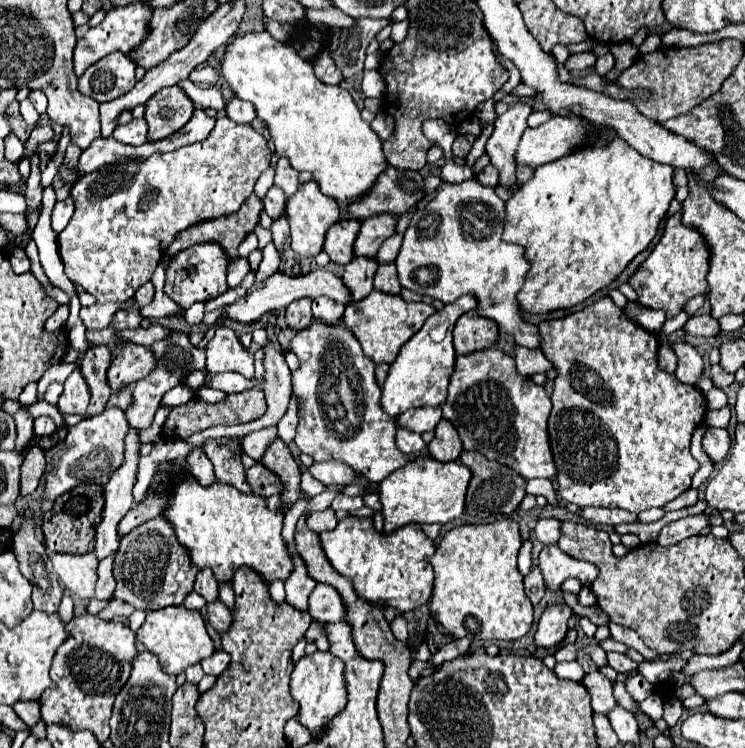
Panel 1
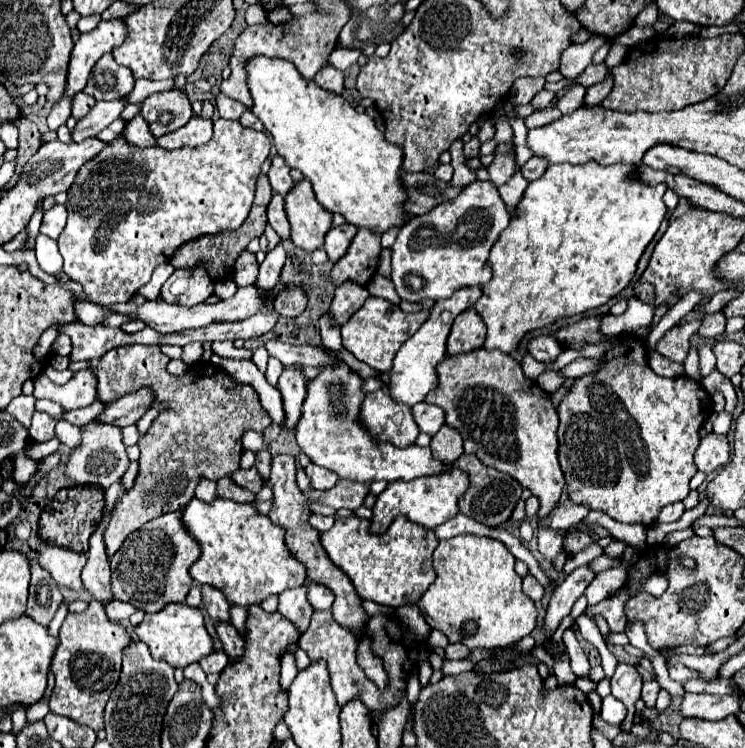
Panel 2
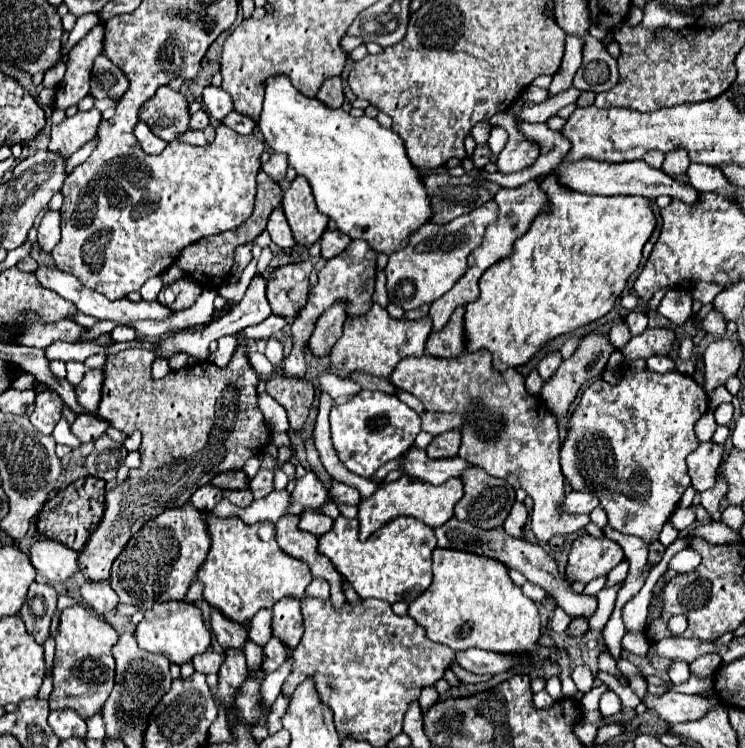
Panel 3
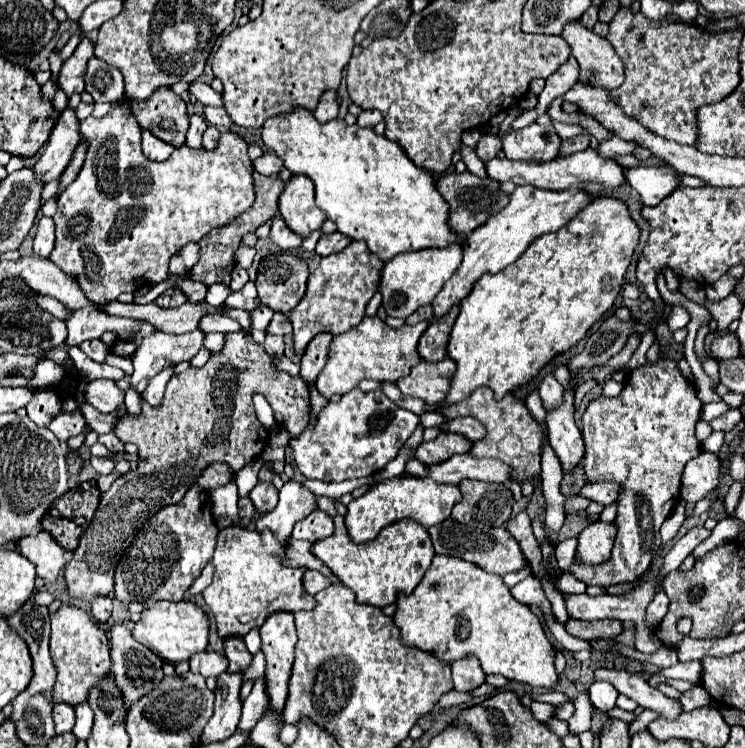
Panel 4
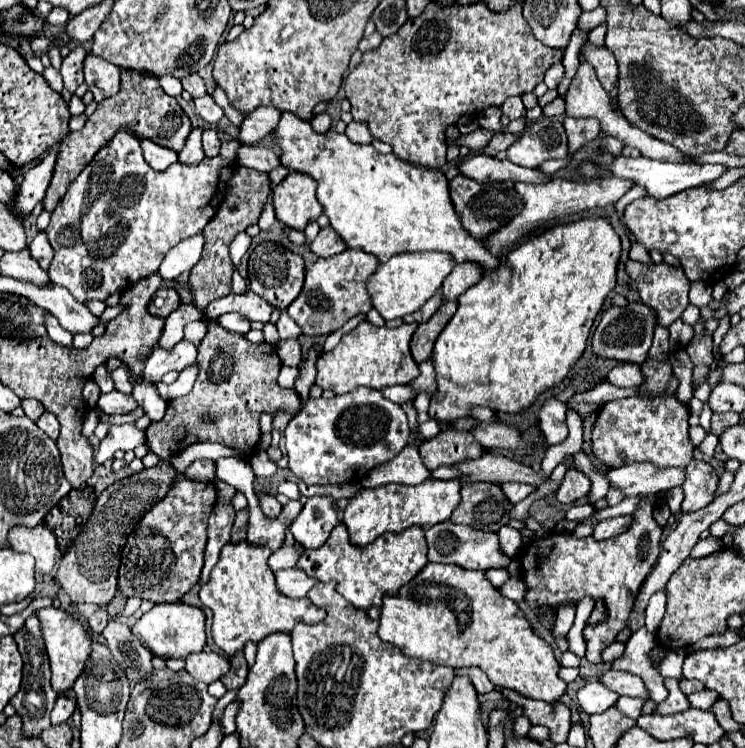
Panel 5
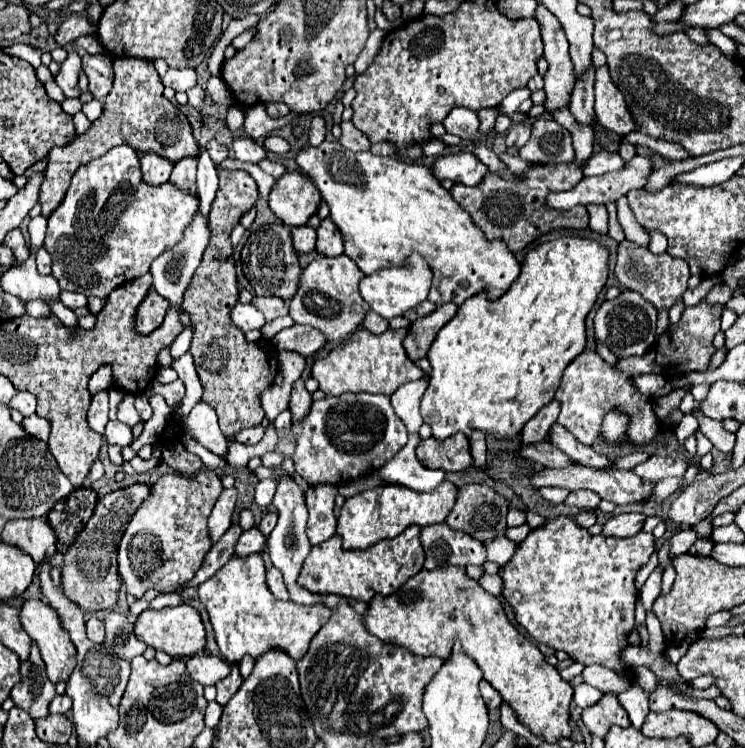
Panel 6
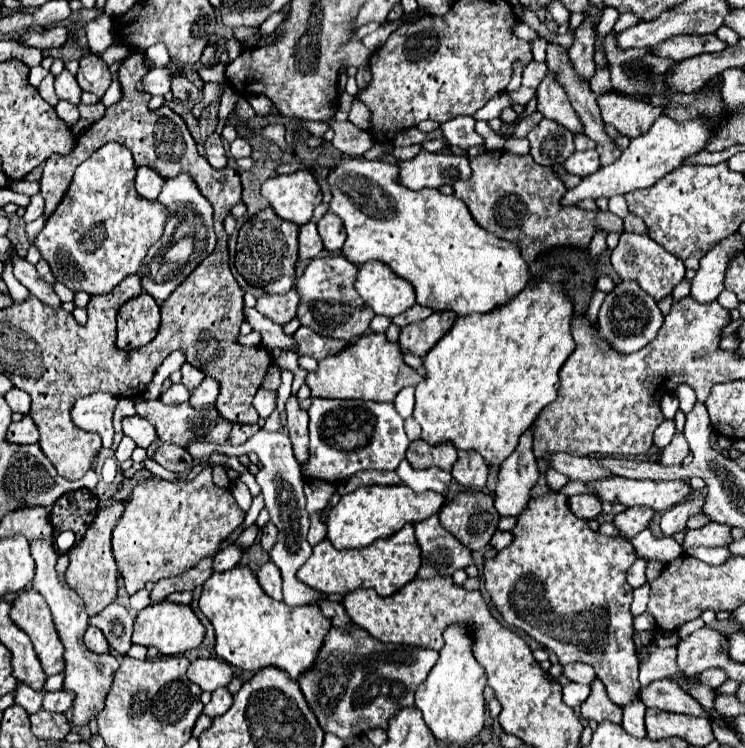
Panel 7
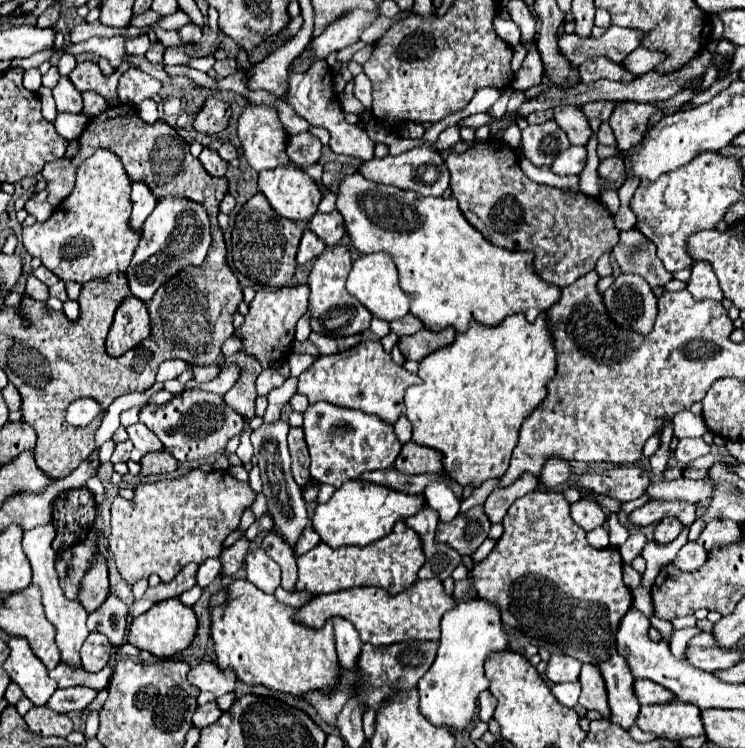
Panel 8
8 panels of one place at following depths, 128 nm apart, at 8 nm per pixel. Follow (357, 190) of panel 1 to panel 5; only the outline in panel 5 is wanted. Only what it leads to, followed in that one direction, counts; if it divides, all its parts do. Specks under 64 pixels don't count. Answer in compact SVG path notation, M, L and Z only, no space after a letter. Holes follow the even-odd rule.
M284 112L278 126L272 130L274 142L280 148L280 162L292 172L304 172L318 182L318 202L324 206L324 214L330 218L332 228L340 234L348 248L364 248L378 256L380 262L386 262L390 254L400 252L418 252L418 250L440 250L454 256L456 262L474 260L492 272L502 262L492 256L480 240L472 238L462 226L460 218L448 196L448 180L442 170L420 168L408 162L402 162L394 154L380 154L372 144L356 144L348 140L346 134L338 134L336 130L328 130L324 134L316 134L308 120L300 120L294 114Z

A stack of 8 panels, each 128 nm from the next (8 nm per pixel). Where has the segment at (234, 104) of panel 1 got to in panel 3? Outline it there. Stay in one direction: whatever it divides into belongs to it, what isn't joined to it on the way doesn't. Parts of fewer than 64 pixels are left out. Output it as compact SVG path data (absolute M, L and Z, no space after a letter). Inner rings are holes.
M208 86L202 92L202 104L208 110L210 116L214 116L216 120L224 120L224 116L228 116L234 108L232 108L232 98L216 86Z

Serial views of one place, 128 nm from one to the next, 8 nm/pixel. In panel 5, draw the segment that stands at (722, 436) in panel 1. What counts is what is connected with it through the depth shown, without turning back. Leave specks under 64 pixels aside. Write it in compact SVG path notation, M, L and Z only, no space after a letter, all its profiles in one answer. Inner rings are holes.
M692 460L686 468L684 488L684 502L682 512L694 512L704 508L714 500L714 492L718 486L718 476L714 468L704 460Z

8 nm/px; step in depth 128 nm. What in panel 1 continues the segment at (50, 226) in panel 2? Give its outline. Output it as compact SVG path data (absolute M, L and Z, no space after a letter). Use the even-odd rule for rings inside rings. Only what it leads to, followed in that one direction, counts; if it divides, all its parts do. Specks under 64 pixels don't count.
M68 196L64 202L56 202L54 212L52 212L52 228L56 232L62 232L66 228L66 224L70 222L72 212L74 212L74 200L72 200L72 196Z

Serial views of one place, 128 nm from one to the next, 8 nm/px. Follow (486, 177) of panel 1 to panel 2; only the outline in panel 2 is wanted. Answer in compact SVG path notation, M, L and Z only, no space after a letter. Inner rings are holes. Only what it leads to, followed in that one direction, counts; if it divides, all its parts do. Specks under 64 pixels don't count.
M494 156L494 162L488 166L488 174L490 174L490 182L494 186L502 186L510 180L510 176L516 170L516 160L510 156Z

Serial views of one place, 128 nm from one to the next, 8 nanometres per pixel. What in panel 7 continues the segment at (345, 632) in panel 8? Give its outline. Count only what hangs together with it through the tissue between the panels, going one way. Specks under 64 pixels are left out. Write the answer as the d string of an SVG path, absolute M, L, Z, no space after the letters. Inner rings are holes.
M260 430L244 444L244 450L254 450L258 454L258 458L260 458L260 464L262 464L260 472L256 474L256 480L258 480L258 484L262 488L264 502L266 502L266 508L270 512L270 520L278 528L278 540L272 546L272 552L268 552L268 556L282 572L284 602L288 606L306 606L306 604L316 602L318 608L322 610L322 614L332 620L332 626L348 626L350 618L348 618L348 614L346 614L346 610L344 610L344 606L340 602L328 600L326 594L320 594L314 588L308 588L308 584L298 582L298 578L296 578L296 572L310 558L312 546L306 540L310 522L308 522L308 512L306 512L306 502L304 502L304 476L300 472L298 460L294 458L290 436L286 436L282 432Z

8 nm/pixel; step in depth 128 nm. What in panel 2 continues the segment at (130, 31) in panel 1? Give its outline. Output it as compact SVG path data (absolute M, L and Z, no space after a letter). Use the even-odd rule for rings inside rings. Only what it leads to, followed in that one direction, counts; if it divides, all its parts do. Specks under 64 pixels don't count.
M122 18L102 20L92 32L86 32L78 38L72 50L70 68L68 68L68 92L72 96L86 86L92 66L106 54L112 52L126 40L128 26L122 24Z

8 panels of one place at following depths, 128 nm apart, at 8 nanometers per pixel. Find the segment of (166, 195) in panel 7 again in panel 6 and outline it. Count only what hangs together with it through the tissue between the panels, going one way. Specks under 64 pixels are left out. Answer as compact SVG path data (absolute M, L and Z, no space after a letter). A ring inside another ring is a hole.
M186 156L184 160L178 160L172 170L170 182L194 194L196 192L196 164L198 164L198 156ZM198 212L196 218L192 220L190 228L184 232L184 240L182 240L180 244L176 244L172 250L164 252L160 258L156 258L156 260L152 262L152 268L150 268L150 274L152 274L152 278L154 278L152 288L154 288L160 296L164 296L164 298L170 302L170 306L176 308L182 316L188 316L188 312L184 312L184 308L180 308L180 304L182 304L184 292L186 292L186 288L188 288L188 284L190 284L190 280L192 280L192 276L194 276L198 264L200 264L202 252L204 252L204 248L208 246L208 236L210 236L208 222L206 222L206 220L200 216L200 212Z

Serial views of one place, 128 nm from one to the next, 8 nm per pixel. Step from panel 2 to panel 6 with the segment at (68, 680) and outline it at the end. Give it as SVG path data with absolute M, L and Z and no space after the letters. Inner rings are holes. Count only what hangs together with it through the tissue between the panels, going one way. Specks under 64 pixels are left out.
M28 600L22 606L20 620L30 638L38 642L48 678L54 684L68 680L76 666L76 646L68 640L68 632L60 628L60 618L52 612L52 606L42 600Z

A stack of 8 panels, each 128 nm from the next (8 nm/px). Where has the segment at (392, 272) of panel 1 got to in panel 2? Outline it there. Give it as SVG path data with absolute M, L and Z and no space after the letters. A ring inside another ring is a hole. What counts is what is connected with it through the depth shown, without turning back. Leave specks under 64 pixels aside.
M382 274L374 276L374 278L366 284L366 288L368 288L368 292L374 294L374 296L386 298L386 300L390 300L392 304L400 304L400 296L396 296L396 290L394 290L392 280L386 278L386 276L382 276Z

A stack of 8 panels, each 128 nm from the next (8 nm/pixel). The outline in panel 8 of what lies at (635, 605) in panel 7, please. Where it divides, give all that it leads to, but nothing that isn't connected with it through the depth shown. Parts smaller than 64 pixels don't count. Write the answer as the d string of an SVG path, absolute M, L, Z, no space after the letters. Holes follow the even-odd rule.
M684 528L684 530L680 532L680 536L678 536L676 540L672 540L672 542L668 542L668 544L658 544L658 542L652 540L652 542L648 542L648 544L644 546L642 556L644 556L646 562L648 562L646 572L644 572L644 588L650 588L650 586L654 584L660 568L662 568L664 564L670 564L670 562L676 558L678 550L686 544L686 540L688 540L688 530Z

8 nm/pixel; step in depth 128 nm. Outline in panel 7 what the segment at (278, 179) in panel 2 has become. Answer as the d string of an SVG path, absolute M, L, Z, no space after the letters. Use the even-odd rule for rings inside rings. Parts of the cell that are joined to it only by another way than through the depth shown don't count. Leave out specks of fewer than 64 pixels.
M236 138L232 144L230 144L230 154L234 158L244 158L244 156L252 156L252 146L248 140L244 138Z

